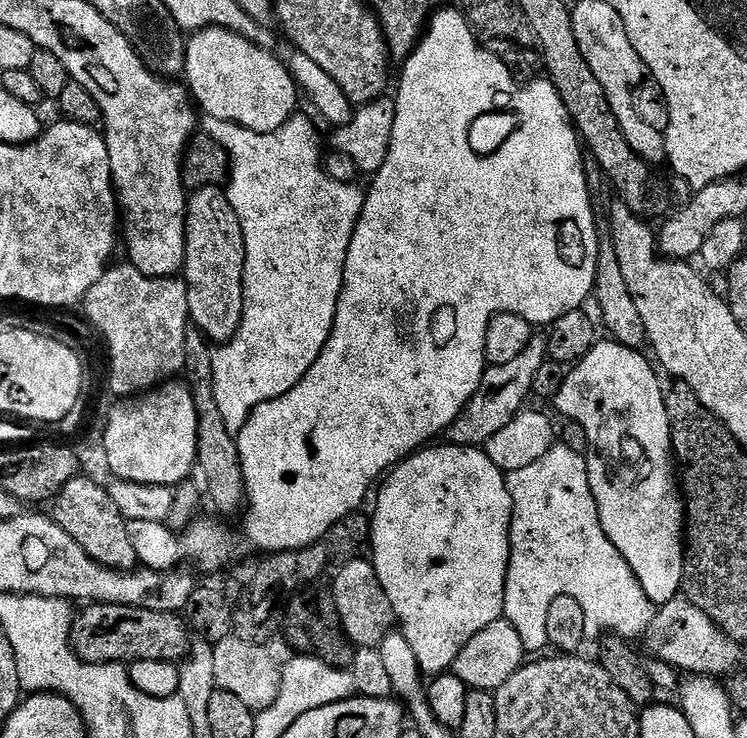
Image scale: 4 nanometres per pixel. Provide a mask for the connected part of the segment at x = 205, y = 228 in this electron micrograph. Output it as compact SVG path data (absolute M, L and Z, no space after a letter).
M206 186L191 193L186 210L186 254L182 279L188 287L188 319L209 341L231 340L242 322L245 266L246 246L242 238L242 222L238 222L238 214L234 214L234 206L230 206L227 191L220 186Z

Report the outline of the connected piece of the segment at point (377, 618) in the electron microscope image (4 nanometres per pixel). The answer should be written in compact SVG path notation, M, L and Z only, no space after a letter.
M355 558L336 568L336 581L330 585L334 602L338 606L344 632L356 648L379 648L380 643L397 627L394 606L386 598L386 590L378 582L376 567L371 559Z

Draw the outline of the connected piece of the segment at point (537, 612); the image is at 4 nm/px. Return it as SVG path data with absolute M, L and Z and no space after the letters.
M556 442L546 455L522 470L507 473L508 489L512 499L512 525L510 526L510 562L507 568L504 615L518 632L525 653L540 654L549 647L546 617L554 599L570 597L577 600L584 611L585 637L603 637L615 634L625 638L643 637L658 611L657 605L642 590L642 582L622 558L618 546L606 538L598 518L598 506L590 490L587 459L581 453Z

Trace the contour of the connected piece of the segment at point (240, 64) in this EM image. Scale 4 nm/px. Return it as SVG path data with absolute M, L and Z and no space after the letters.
M216 27L197 31L187 46L183 70L183 75L188 76L186 87L205 117L234 122L255 132L273 132L297 115L296 80L278 56L271 56L269 49L260 48L230 29Z

